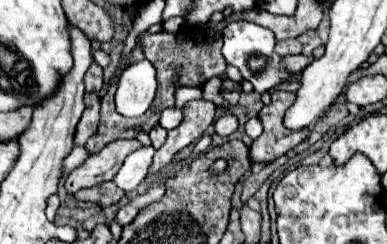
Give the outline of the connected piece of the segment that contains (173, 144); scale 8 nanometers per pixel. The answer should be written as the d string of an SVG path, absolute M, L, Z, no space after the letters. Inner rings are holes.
M206 100L188 102L184 108L184 122L176 130L170 130L164 146L160 150L156 150L154 164L150 168L150 176L156 174L160 168L164 168L176 152L180 152L188 144L196 142L206 132L206 128L212 126L214 112L216 112L216 106L212 102L206 102Z

